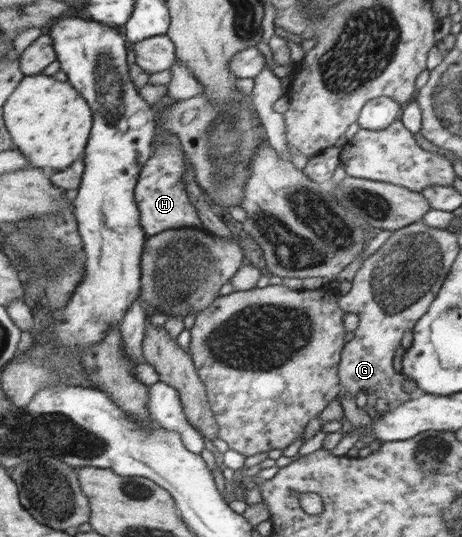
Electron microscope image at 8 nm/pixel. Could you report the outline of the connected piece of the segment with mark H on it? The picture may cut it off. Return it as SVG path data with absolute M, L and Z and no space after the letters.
M158 144L153 150L154 159L150 159L146 167L141 167L142 179L137 179L138 191L133 191L138 207L142 207L142 228L146 235L153 236L179 227L199 227L201 218L184 186L186 161L183 151L172 144Z

